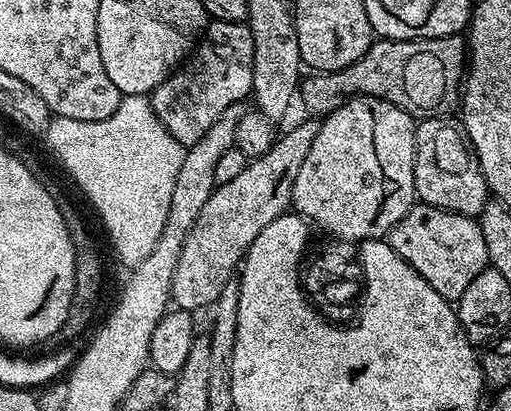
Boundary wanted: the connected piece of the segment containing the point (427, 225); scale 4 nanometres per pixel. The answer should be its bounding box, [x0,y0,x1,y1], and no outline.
[386,204,489,303]

